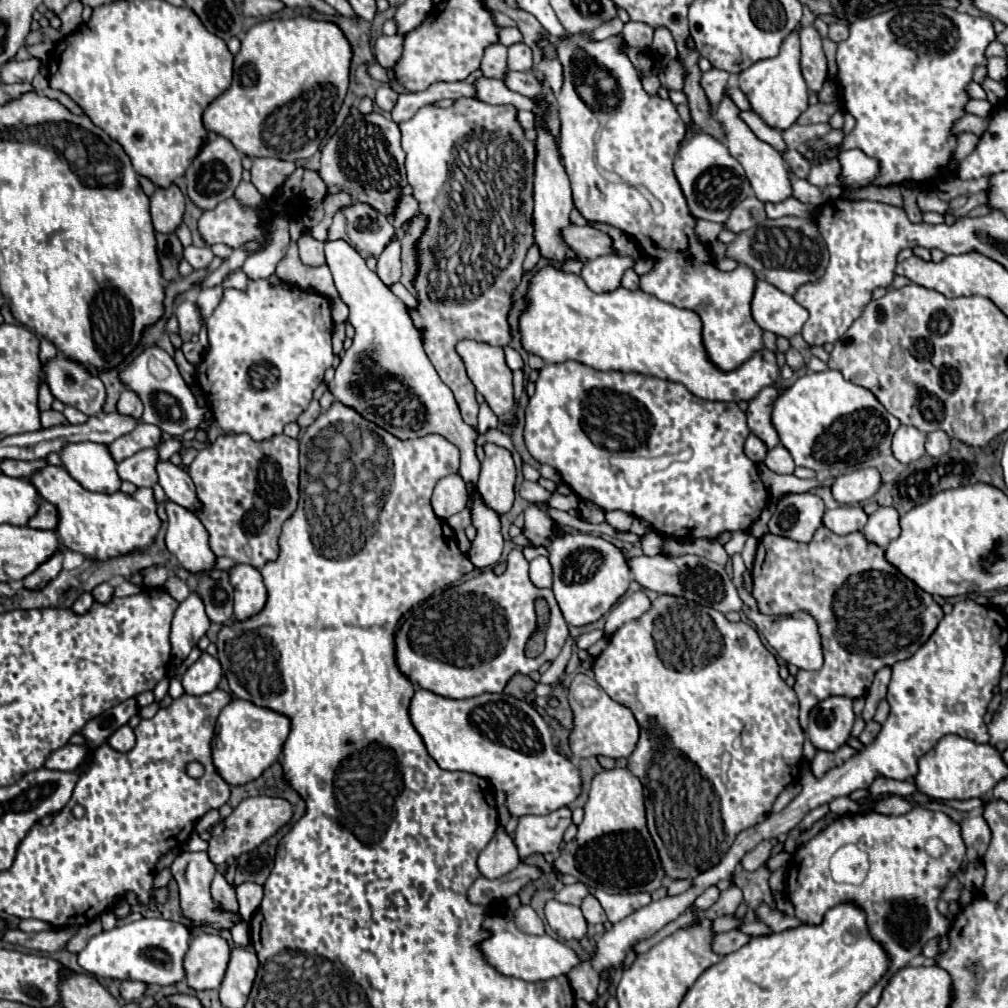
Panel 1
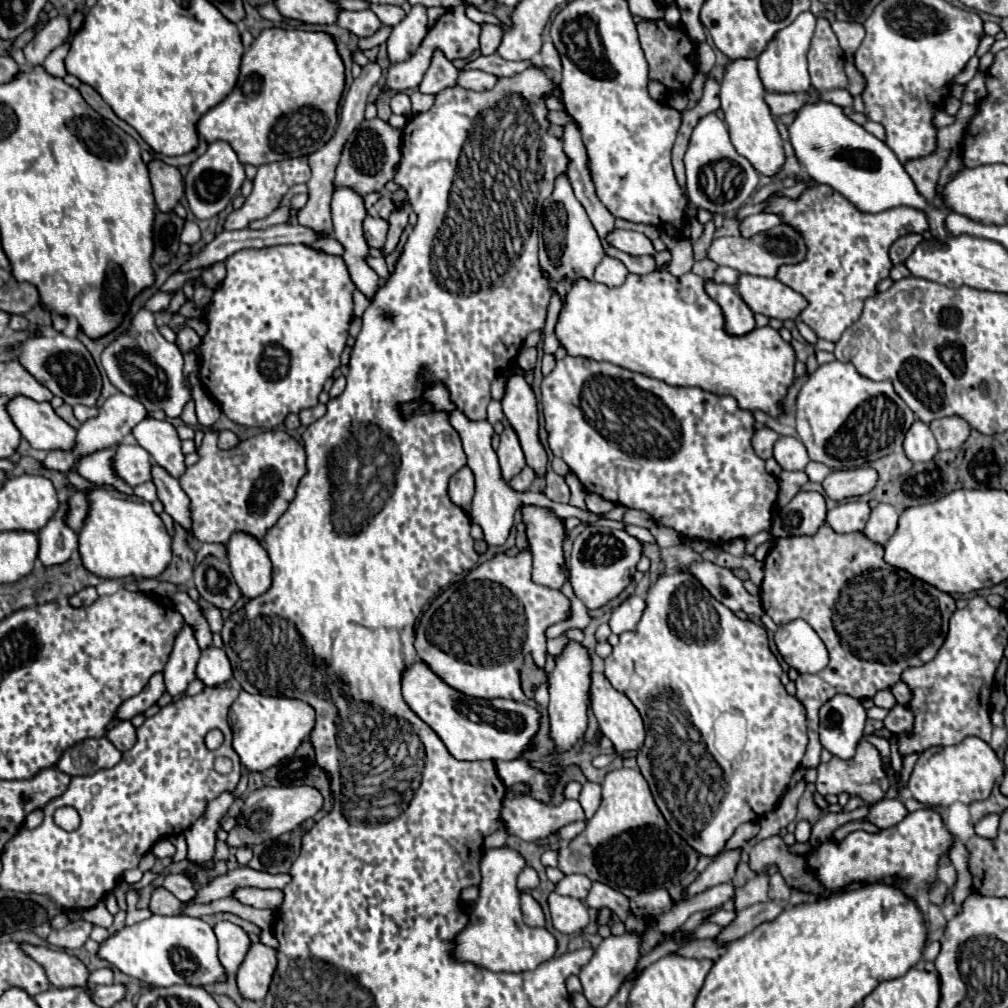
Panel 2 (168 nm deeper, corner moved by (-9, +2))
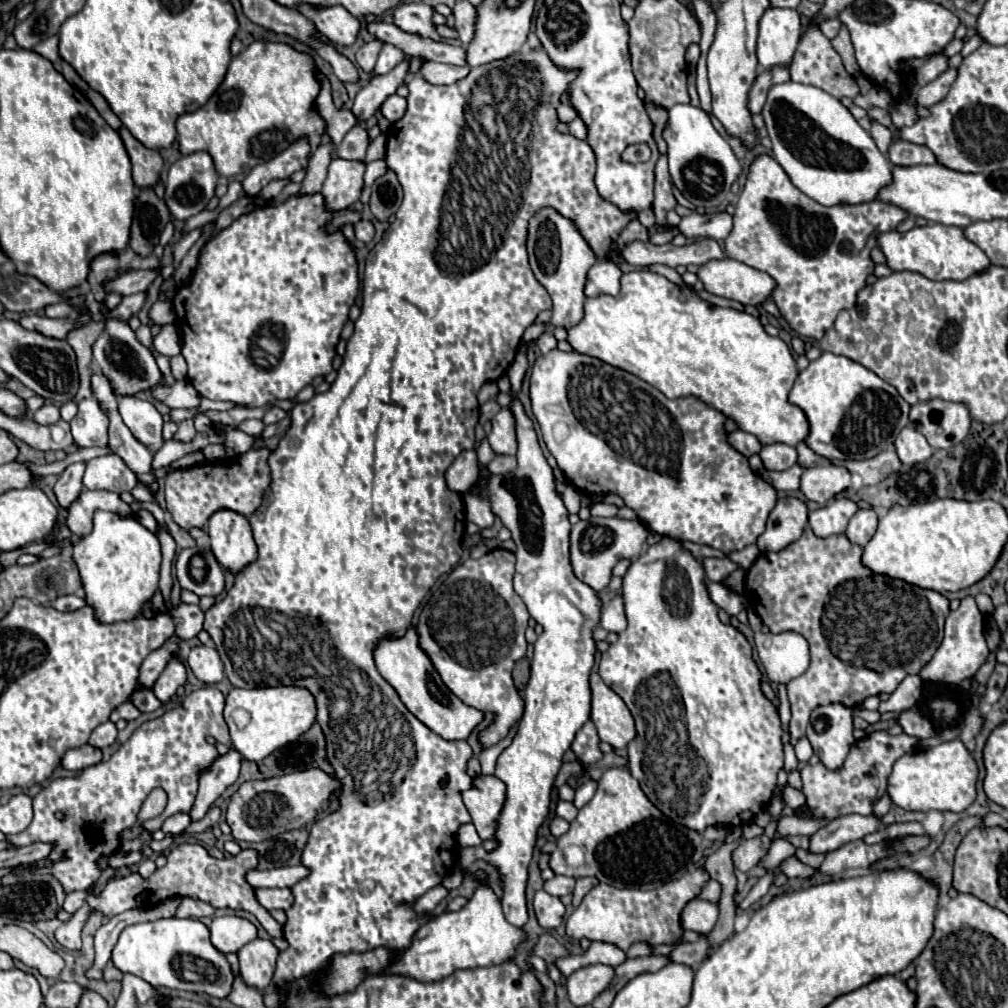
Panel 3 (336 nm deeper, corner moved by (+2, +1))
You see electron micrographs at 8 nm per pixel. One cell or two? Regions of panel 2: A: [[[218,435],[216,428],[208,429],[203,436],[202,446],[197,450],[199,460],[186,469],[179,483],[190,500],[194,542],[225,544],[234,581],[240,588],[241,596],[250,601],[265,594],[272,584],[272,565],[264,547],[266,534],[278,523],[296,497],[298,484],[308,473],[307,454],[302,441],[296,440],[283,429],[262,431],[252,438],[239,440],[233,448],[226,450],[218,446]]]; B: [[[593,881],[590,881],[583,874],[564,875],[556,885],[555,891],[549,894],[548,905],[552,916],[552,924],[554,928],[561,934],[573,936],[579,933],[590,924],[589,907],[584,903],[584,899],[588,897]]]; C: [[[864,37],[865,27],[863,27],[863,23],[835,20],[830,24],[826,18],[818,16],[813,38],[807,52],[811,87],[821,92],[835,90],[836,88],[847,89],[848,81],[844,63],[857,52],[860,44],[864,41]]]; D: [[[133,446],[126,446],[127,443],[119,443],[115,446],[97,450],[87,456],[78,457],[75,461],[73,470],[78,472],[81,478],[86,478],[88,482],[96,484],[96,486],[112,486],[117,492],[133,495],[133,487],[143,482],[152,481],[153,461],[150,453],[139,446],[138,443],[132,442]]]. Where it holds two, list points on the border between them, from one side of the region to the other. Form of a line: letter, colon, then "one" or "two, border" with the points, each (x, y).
A: two, border (225, 545), (234, 534), (242, 531), (251, 535), (263, 546)
B: two, border (555, 892), (561, 895), (577, 897), (583, 901)
C: two, border (831, 24), (831, 30), (846, 59)
D: two, border (117, 445), (113, 457), (113, 469), (132, 487)

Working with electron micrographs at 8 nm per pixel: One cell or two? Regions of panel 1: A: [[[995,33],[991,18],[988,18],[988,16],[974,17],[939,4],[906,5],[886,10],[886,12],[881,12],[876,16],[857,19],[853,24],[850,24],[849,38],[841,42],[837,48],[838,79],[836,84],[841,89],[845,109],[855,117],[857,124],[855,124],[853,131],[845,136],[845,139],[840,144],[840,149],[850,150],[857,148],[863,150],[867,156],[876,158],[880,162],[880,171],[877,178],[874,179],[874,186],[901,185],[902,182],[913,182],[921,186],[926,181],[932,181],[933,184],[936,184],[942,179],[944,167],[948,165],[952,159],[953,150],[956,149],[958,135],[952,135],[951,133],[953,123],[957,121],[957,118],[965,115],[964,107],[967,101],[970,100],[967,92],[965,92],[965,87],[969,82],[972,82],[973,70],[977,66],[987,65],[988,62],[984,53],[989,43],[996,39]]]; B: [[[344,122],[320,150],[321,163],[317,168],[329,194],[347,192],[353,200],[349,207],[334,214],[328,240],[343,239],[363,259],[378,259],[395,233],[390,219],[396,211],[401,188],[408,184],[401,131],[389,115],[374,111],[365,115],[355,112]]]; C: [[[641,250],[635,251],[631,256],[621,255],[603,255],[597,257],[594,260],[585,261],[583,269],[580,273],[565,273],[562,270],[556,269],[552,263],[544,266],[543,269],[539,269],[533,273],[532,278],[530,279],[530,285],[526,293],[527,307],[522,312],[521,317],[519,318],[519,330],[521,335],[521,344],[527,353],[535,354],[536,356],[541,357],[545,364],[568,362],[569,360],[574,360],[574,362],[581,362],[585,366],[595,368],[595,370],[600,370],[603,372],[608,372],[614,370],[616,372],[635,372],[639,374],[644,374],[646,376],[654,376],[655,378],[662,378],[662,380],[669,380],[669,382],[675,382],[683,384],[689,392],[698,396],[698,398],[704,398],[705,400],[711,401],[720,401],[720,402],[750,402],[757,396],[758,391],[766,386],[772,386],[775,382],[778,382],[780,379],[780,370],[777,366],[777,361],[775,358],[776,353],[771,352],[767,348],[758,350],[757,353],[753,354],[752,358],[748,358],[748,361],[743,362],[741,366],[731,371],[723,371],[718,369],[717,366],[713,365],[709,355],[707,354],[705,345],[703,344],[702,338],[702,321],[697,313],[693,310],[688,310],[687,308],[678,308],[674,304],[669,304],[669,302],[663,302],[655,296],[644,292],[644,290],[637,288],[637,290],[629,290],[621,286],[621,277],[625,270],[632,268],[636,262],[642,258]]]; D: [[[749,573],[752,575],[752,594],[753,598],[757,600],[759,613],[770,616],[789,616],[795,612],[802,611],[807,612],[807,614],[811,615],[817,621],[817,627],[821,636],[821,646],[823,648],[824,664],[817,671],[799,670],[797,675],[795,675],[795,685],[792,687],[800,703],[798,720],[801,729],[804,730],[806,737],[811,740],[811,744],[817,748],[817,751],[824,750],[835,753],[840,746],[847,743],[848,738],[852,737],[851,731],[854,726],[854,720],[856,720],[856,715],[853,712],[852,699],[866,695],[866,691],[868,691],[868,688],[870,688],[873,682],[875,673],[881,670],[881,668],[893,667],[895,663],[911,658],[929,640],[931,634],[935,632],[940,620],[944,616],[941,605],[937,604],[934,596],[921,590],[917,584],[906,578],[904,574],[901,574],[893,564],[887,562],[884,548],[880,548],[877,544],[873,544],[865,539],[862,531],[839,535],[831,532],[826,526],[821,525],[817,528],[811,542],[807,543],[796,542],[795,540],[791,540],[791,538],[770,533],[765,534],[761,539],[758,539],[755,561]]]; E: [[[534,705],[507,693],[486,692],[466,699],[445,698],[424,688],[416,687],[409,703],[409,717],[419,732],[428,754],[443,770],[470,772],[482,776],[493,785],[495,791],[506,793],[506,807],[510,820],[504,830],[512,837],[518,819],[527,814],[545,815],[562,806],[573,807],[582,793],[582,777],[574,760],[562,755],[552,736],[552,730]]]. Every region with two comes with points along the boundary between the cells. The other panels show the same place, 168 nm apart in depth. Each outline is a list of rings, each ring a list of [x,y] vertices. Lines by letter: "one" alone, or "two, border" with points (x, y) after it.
A: one
B: two, border (353, 202), (360, 201), (366, 203), (389, 219)
C: two, border (579, 273), (584, 283), (596, 292), (611, 291), (620, 285)
D: two, border (851, 699), (844, 695), (834, 694), (820, 701), (808, 713), (805, 731)
E: one

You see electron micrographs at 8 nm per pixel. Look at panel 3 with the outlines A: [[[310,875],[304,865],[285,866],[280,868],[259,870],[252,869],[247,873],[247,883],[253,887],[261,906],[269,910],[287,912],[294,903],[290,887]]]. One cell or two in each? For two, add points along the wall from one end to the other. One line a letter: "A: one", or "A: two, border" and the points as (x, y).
A: two, border (289, 887), (259, 887), (256, 890)

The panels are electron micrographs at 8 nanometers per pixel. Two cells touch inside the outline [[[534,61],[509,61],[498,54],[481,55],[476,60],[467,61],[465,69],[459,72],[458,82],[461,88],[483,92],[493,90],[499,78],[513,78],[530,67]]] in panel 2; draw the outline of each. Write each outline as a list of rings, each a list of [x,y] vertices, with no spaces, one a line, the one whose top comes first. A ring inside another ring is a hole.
[[[493,54],[490,56],[481,55],[479,58],[476,58],[476,60],[467,61],[465,69],[483,70],[483,72],[494,74],[494,76],[497,76],[499,79],[513,78],[513,76],[517,76],[517,74],[536,65],[534,61],[509,61],[498,54]]]
[[[464,69],[459,72],[458,77],[459,86],[461,88],[474,90],[475,92],[493,90],[498,80],[498,77],[494,76],[494,74],[477,69]]]

